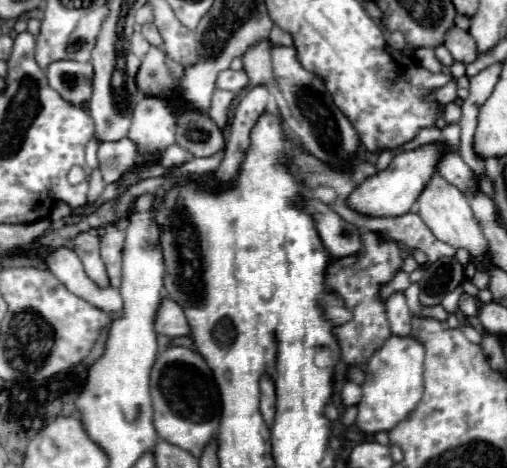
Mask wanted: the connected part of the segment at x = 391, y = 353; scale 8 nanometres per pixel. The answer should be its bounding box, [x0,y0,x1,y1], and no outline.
[358,336,424,434]

